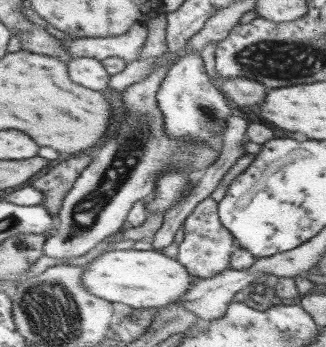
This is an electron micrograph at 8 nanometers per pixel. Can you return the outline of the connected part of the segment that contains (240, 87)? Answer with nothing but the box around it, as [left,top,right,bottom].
[217,77,267,107]

